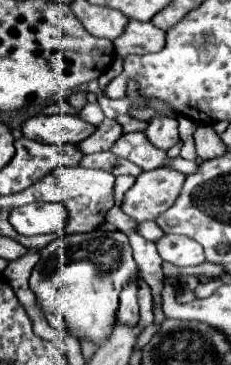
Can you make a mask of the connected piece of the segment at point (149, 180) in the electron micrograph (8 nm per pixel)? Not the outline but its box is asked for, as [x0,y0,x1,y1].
[122,168,186,224]

